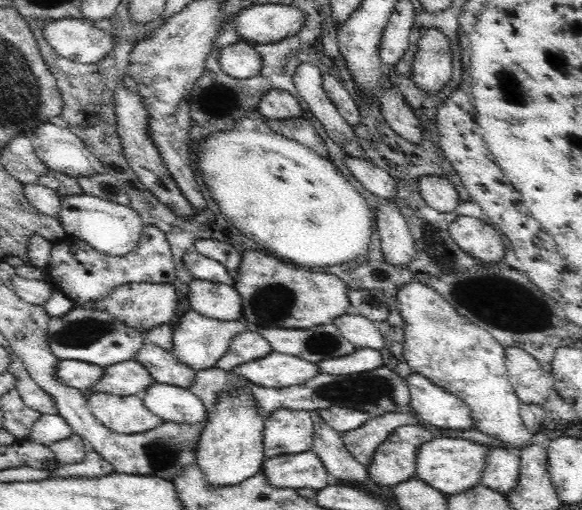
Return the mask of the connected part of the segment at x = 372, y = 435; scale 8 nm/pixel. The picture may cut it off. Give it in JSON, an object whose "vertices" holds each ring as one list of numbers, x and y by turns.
{"vertices":[[413,410,410,413,389,412,370,417,357,430,342,433,341,438,353,458,368,468,375,451,398,426,419,425,419,422]]}

